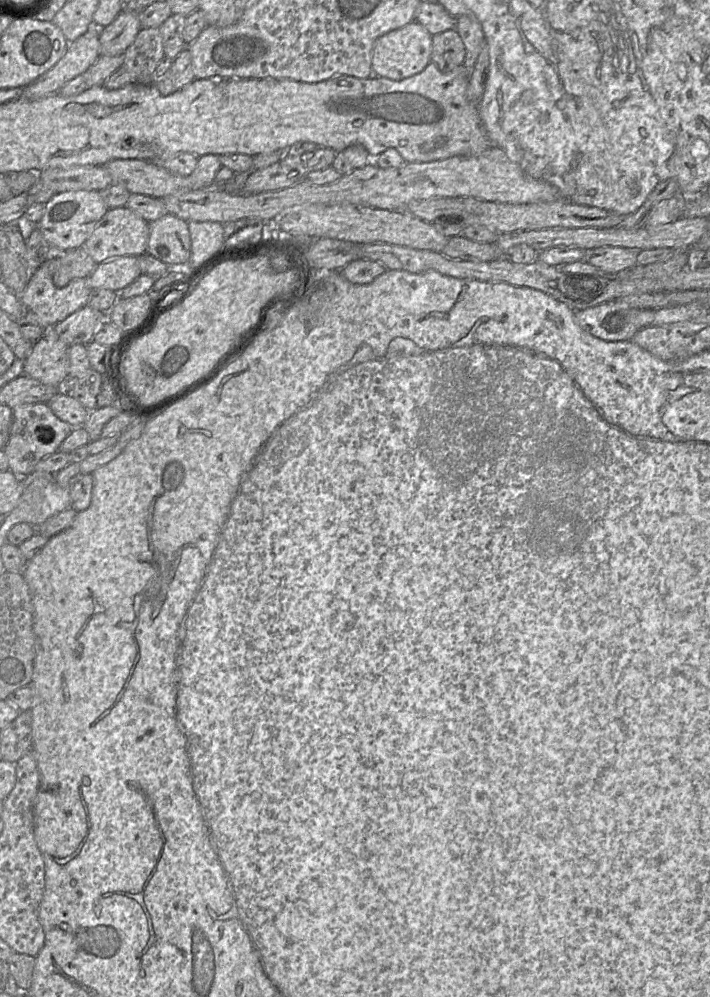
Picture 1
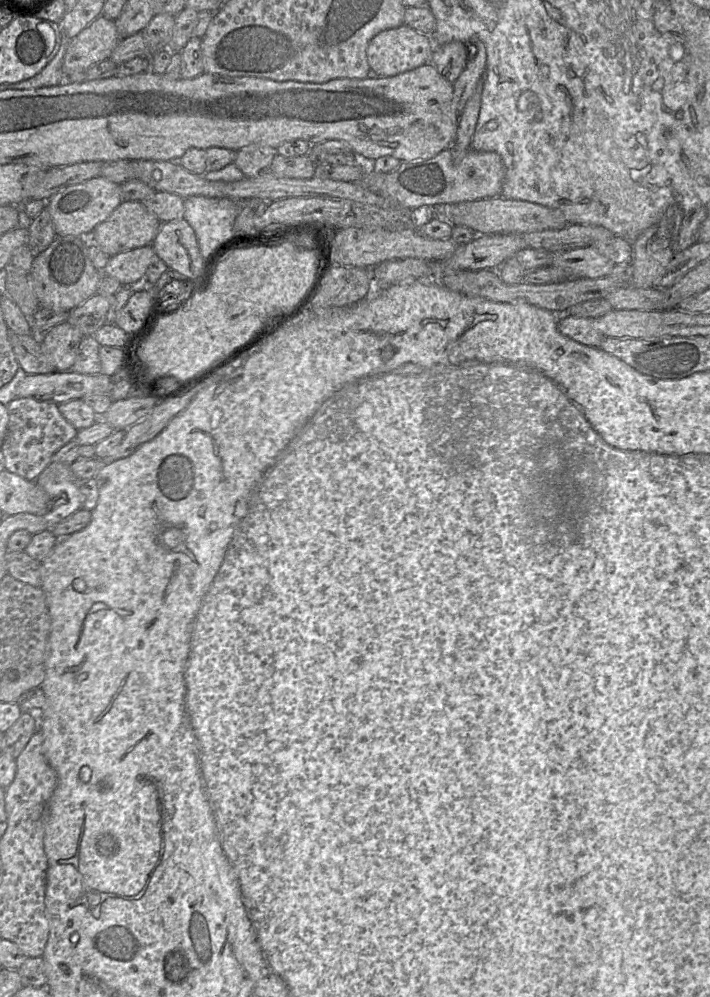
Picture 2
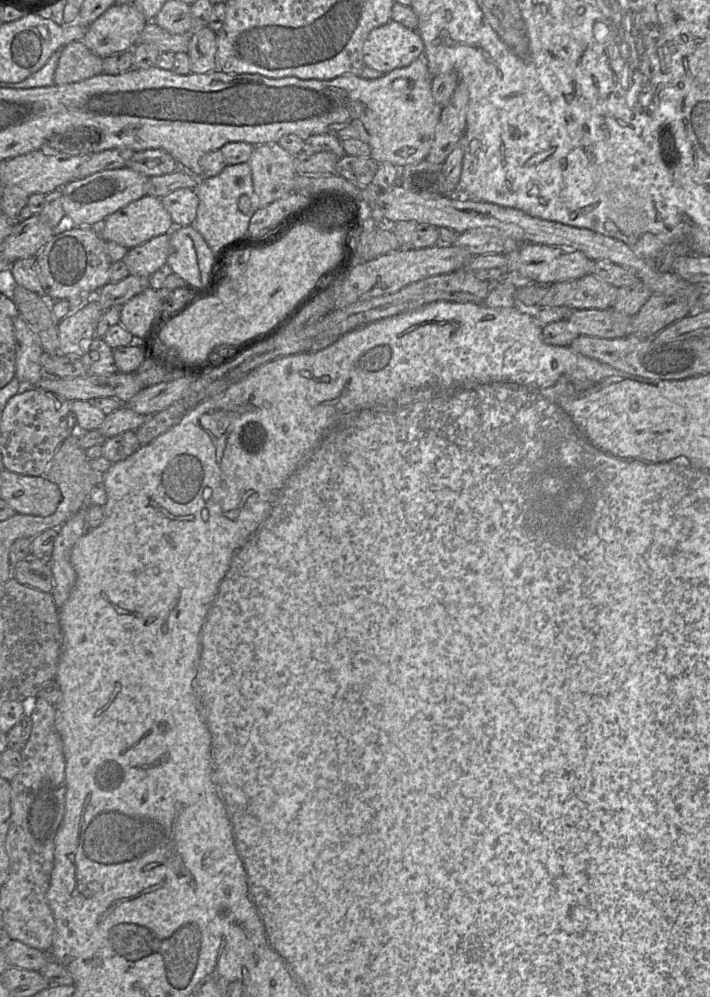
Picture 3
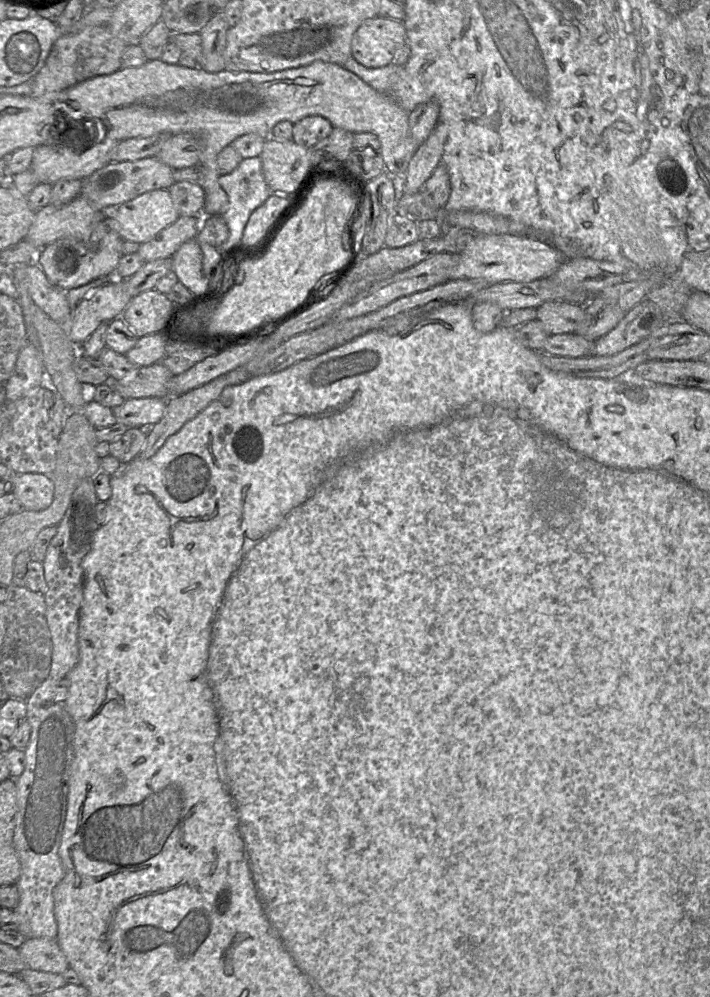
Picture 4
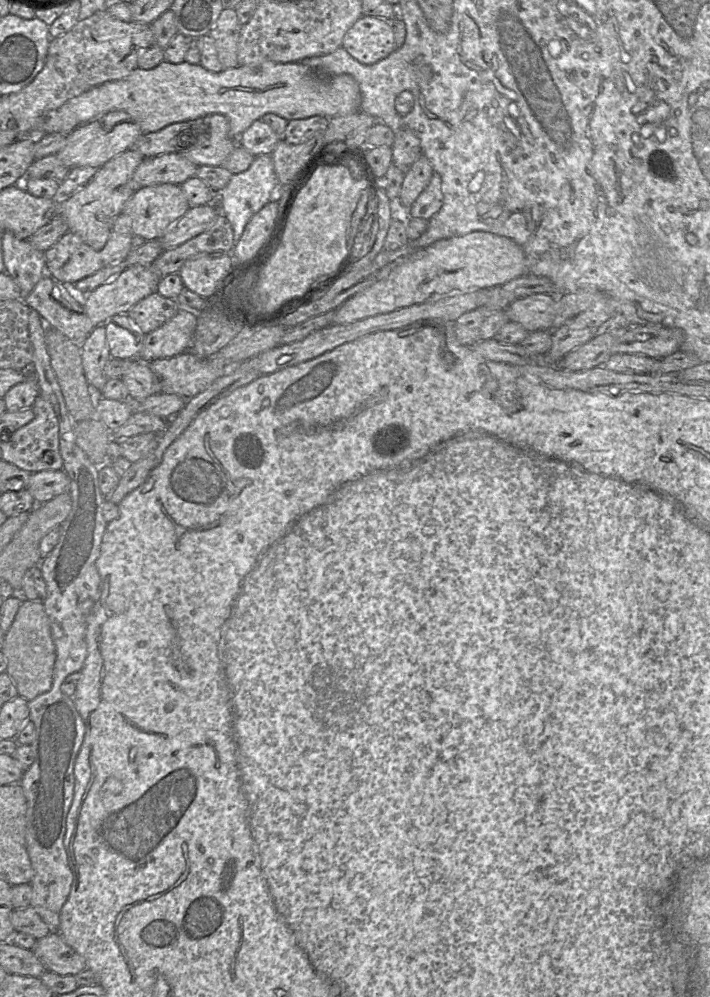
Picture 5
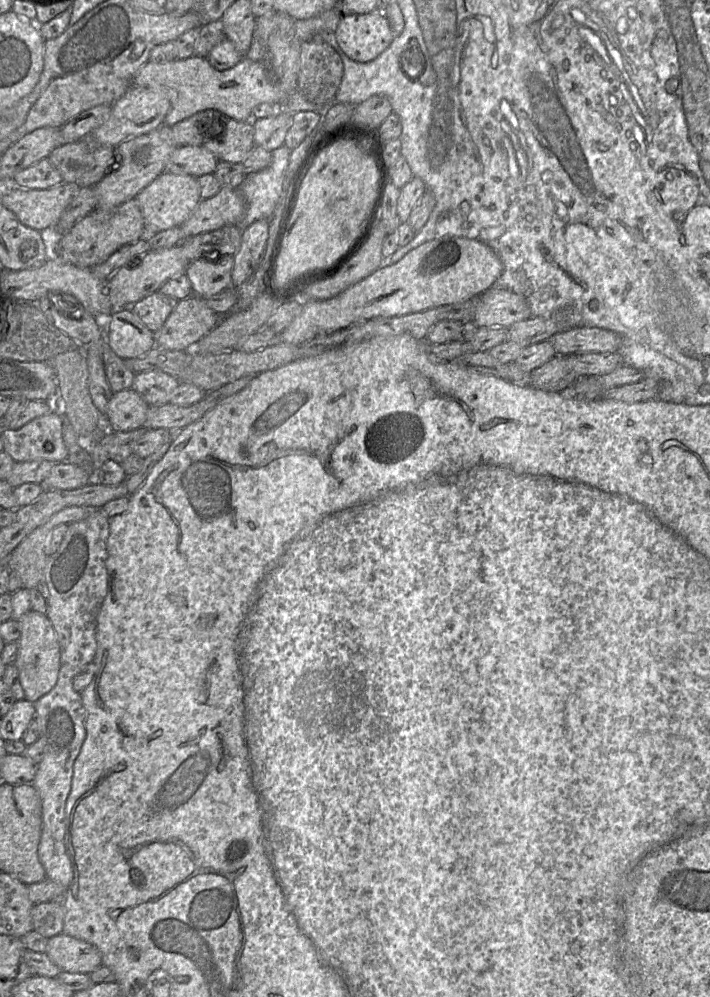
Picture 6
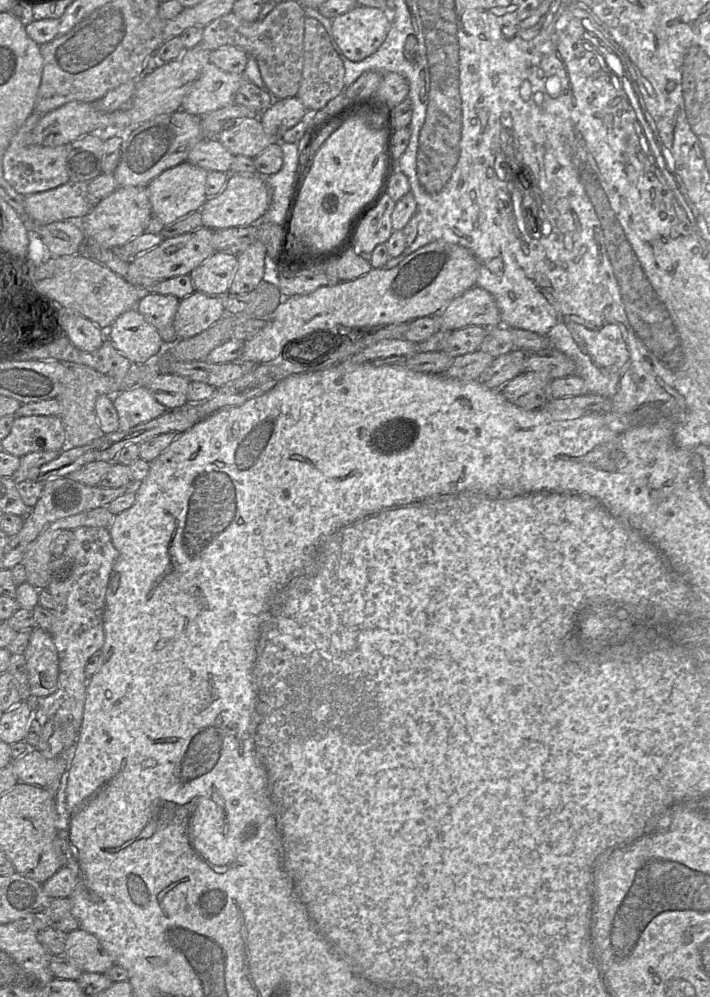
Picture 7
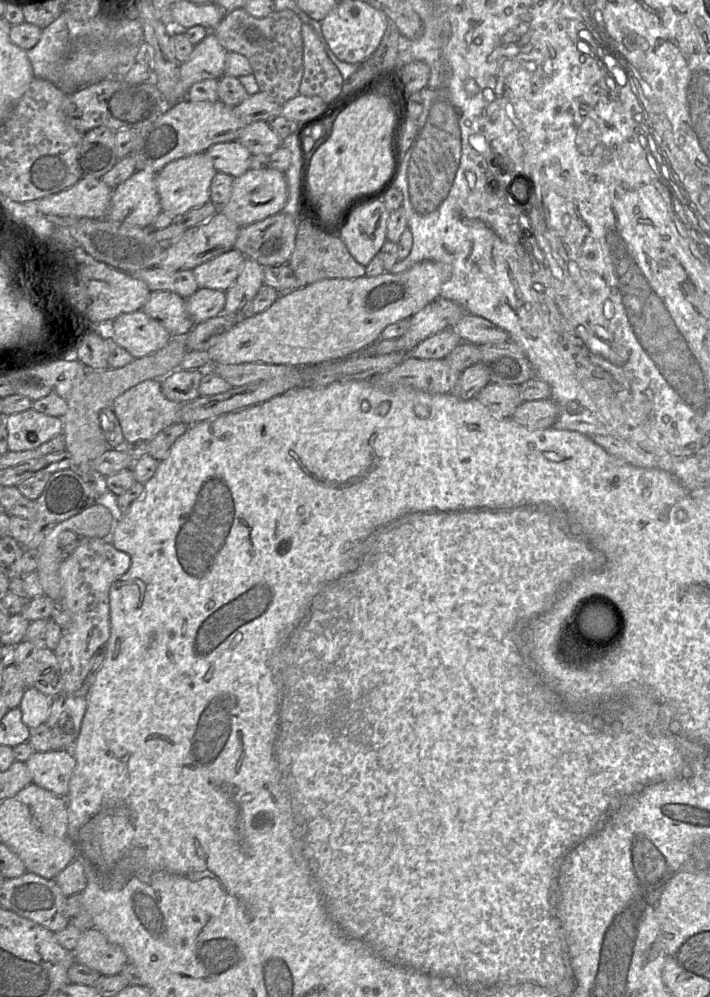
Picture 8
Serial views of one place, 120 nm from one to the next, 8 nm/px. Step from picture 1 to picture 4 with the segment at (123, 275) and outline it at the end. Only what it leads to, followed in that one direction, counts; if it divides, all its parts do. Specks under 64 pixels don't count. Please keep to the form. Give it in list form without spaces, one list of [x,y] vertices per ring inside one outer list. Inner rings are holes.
[[[179,216],[150,241],[140,244],[137,253],[145,262],[171,258],[186,241],[196,238],[203,216]]]

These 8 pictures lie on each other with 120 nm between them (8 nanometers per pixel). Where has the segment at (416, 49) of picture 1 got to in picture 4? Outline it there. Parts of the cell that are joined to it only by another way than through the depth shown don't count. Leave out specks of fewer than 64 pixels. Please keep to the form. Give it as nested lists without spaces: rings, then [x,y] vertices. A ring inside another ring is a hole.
[[[377,16],[363,22],[355,31],[351,53],[363,66],[379,68],[391,64],[395,53],[405,43],[403,22]]]

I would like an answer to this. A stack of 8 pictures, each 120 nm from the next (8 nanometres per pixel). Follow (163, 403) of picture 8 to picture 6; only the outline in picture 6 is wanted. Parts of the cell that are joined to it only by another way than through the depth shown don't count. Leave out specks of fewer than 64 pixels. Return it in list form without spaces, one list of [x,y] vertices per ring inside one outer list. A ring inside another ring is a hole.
[[[132,388],[115,392],[106,409],[107,427],[117,432],[141,428],[148,409],[147,402]]]

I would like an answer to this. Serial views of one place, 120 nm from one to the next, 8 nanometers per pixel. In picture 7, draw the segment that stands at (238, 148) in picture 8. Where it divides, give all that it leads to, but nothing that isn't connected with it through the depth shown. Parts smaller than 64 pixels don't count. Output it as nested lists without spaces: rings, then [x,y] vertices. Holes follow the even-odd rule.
[[[203,138],[190,151],[186,161],[207,171],[230,174],[234,157],[216,138]]]

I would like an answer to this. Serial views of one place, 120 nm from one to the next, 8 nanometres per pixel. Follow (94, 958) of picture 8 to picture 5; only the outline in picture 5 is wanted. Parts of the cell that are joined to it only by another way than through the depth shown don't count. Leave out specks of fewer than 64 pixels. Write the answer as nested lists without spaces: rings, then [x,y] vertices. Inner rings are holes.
[[[59,932],[37,939],[32,950],[46,971],[76,975],[87,968],[85,958],[69,946]]]

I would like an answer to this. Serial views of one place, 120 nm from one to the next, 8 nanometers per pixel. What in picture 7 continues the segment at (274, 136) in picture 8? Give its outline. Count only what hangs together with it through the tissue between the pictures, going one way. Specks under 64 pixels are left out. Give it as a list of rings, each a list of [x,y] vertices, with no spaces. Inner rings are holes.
[[[259,117],[240,120],[229,129],[224,129],[216,139],[234,156],[243,155],[251,158],[259,155],[272,143]]]

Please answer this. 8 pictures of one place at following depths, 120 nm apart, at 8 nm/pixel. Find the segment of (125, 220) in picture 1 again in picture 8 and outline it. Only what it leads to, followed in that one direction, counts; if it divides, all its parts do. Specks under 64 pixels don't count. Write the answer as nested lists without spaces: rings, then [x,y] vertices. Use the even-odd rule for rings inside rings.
[[[206,152],[179,158],[165,165],[156,175],[162,211],[177,218],[210,201],[210,186],[216,173],[213,162]]]

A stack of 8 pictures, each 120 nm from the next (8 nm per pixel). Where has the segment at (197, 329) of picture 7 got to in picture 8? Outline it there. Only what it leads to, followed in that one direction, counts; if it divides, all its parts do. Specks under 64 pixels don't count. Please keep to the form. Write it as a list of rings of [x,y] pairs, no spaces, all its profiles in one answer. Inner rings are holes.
[[[199,288],[185,301],[186,311],[195,323],[222,314],[225,303],[225,291],[209,288]]]

